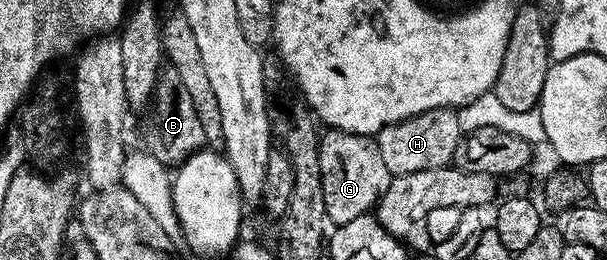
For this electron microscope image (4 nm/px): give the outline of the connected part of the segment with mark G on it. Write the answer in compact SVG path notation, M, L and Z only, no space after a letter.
M329 128L320 133L320 144L315 148L315 168L322 178L326 221L336 226L372 213L383 198L390 182L390 174L373 136L360 136Z

